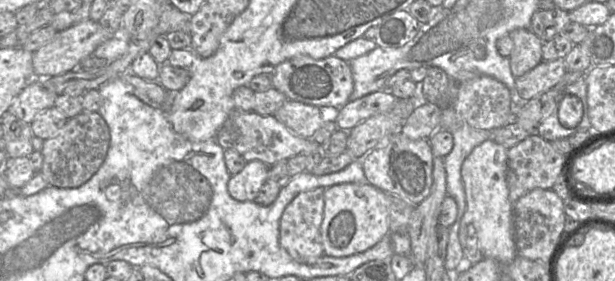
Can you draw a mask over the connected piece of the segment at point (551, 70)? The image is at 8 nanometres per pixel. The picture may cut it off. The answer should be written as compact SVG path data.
M564 59L543 60L539 65L516 78L516 88L520 97L529 101L539 94L553 89L566 74Z

